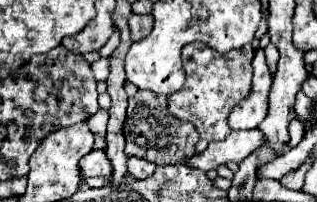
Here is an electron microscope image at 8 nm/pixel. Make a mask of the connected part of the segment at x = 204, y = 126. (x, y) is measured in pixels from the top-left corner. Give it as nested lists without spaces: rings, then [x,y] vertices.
[[[189,43],[183,47],[183,67],[187,71],[187,81],[183,89],[171,95],[169,113],[183,121],[189,121],[197,127],[201,139],[207,141],[223,141],[231,127],[227,123],[227,115],[231,109],[251,92],[253,69],[253,49],[251,45],[229,51],[225,55],[215,53],[211,47],[203,43]]]

